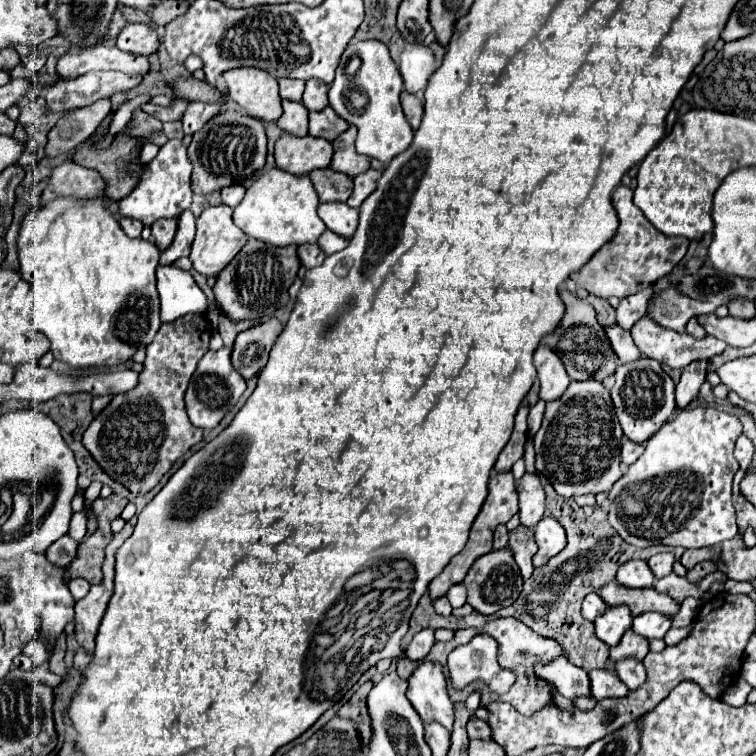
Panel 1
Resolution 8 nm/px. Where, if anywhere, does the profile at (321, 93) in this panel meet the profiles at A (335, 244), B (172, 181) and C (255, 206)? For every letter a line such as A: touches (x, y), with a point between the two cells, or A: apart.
A: apart
B: apart
C: apart

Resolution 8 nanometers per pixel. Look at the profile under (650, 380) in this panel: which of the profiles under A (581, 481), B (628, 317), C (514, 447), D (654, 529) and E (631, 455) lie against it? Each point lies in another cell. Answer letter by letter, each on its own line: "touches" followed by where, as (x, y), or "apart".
A: touches (616, 415)
B: apart
C: apart
D: touches (660, 427)
E: touches (633, 440)

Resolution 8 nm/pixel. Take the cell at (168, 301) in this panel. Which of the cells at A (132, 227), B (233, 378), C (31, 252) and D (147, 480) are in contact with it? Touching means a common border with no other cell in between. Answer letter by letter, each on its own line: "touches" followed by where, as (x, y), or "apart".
A: apart
B: apart
C: touches (158, 294)
D: touches (183, 315)

